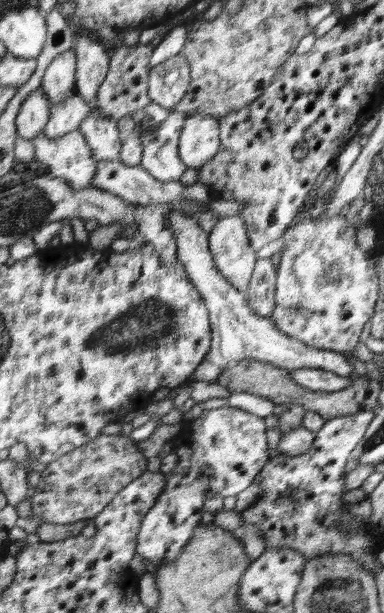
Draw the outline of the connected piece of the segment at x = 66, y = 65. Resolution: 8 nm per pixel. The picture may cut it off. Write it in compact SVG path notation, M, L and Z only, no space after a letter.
M70 49L55 57L44 76L42 87L52 104L63 102L77 89L77 56Z

